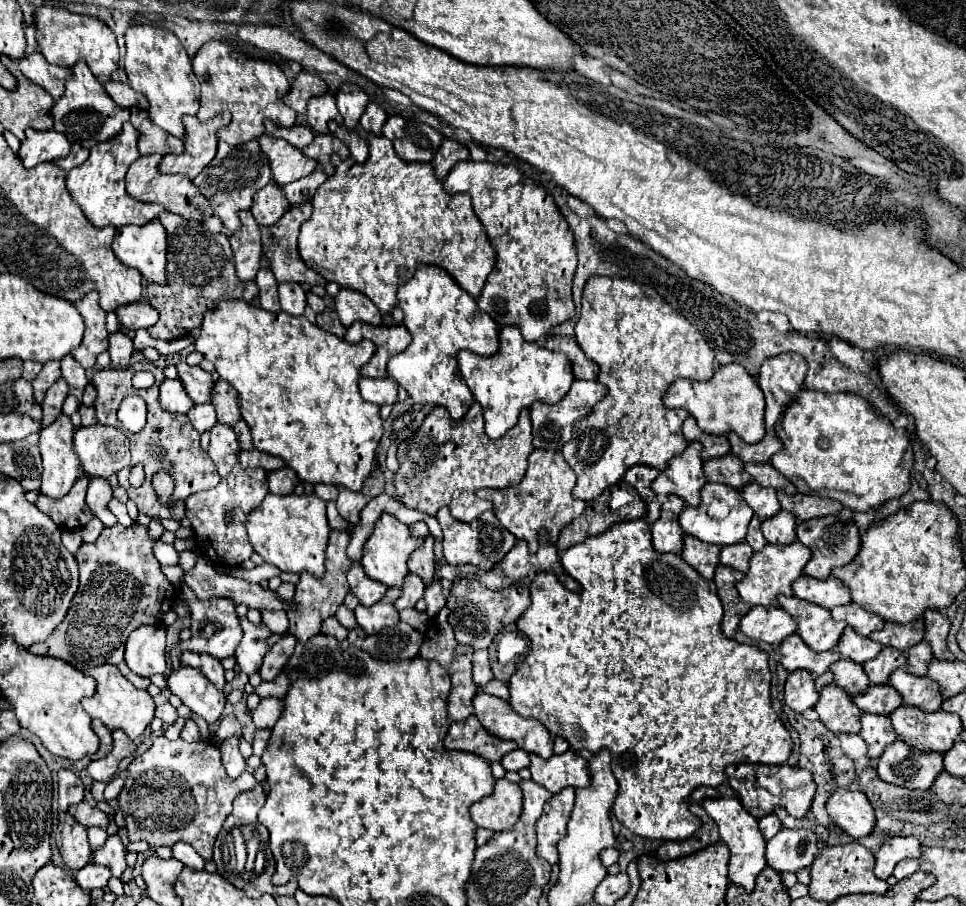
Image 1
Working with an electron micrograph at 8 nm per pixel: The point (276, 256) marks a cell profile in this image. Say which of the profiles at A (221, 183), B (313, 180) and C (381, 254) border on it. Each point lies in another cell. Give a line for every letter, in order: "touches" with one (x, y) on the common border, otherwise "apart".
A: apart
B: touches (301, 203)
C: touches (297, 238)

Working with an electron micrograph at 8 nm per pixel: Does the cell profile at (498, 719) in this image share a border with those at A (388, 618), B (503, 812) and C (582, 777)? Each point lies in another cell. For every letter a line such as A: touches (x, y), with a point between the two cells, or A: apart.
A: apart
B: apart
C: touches (540, 755)

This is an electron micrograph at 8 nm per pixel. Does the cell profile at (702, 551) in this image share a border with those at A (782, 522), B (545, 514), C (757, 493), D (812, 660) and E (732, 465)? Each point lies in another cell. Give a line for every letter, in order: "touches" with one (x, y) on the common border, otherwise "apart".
A: apart
B: apart
C: apart
D: apart
E: apart

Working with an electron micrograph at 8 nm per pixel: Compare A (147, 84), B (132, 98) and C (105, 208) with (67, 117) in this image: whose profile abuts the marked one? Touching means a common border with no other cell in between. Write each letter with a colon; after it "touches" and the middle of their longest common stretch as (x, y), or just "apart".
A: apart
B: touches (113, 99)
C: touches (110, 137)

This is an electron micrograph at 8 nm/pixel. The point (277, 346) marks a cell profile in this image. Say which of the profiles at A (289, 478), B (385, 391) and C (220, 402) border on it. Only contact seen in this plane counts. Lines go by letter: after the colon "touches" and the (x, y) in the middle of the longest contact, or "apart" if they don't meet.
A: touches (293, 471)
B: touches (362, 397)
C: touches (236, 394)

